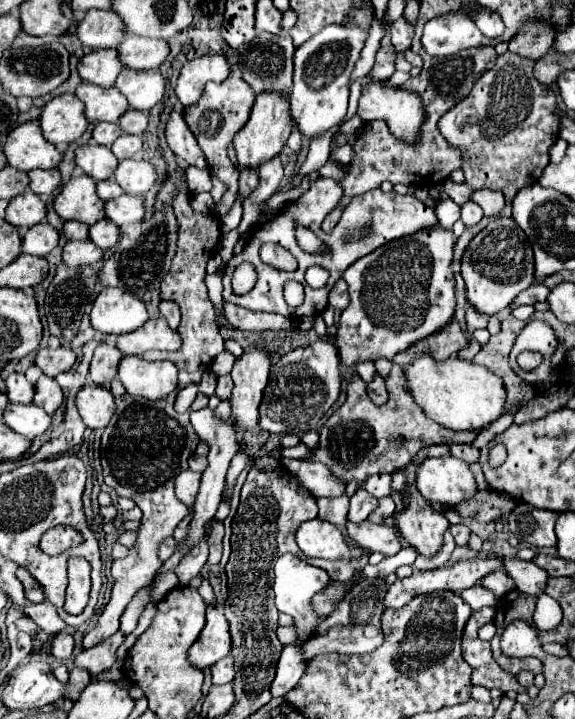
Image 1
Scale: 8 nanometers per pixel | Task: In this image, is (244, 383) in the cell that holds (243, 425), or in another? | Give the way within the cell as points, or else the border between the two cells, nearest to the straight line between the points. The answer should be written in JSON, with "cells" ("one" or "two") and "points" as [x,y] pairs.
{"cells":"one","points":[[248,404]]}

